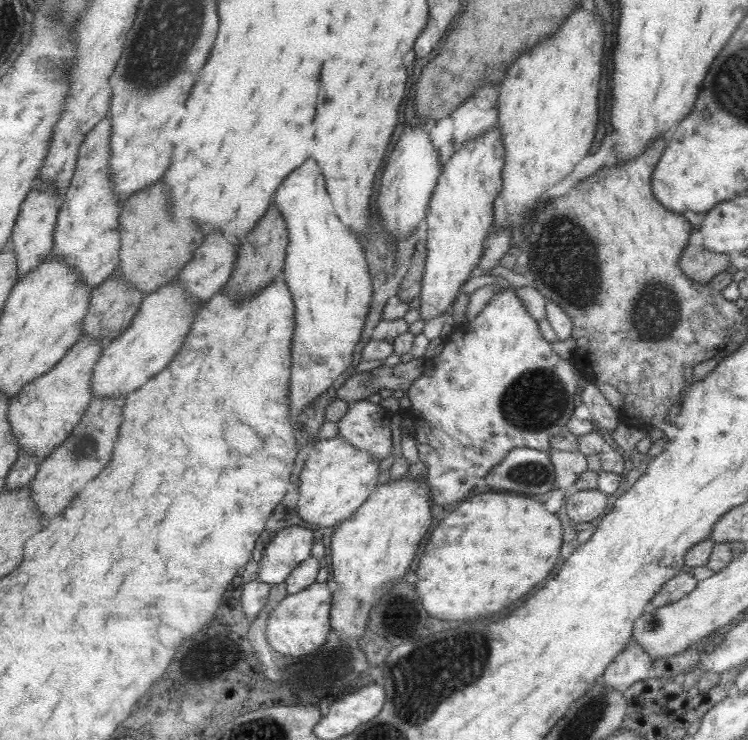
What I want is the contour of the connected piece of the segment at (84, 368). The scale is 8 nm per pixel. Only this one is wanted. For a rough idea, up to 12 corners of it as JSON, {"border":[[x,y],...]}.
{"border":[[83,335],[10,400],[18,443],[41,462],[96,398],[106,347]]}

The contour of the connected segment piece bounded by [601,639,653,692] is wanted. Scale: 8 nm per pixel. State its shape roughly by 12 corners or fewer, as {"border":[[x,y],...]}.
{"border":[[630,639],[605,668],[605,688],[622,692],[647,677],[652,663]]}

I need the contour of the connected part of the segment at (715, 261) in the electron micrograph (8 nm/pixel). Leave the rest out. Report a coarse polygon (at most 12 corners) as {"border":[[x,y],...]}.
{"border":[[687,244],[678,265],[705,284],[730,265],[729,257]]}

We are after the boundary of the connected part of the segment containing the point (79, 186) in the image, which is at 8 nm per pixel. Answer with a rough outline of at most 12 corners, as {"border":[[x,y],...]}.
{"border":[[109,116],[82,144],[52,252],[92,288],[121,266]]}

